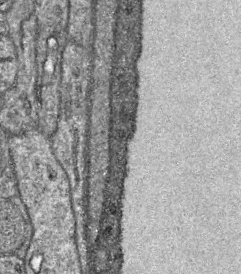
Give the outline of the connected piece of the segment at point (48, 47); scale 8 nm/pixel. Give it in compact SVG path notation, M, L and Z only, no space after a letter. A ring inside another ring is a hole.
M39 27L37 32L37 128L48 137L51 137L57 128L61 59L68 40L66 30Z

